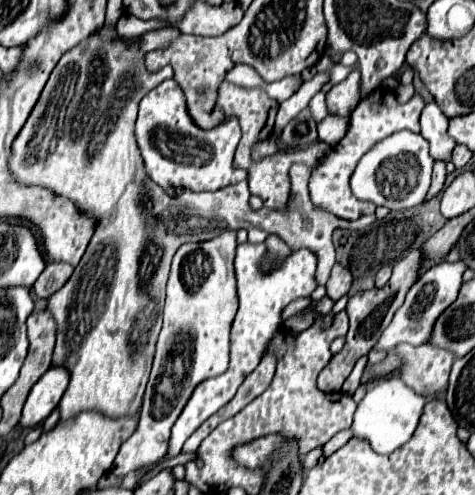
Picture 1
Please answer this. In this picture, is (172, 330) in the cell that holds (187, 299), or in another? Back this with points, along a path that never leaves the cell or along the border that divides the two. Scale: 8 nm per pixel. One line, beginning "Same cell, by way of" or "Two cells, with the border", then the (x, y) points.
Same cell, by way of (185, 316)

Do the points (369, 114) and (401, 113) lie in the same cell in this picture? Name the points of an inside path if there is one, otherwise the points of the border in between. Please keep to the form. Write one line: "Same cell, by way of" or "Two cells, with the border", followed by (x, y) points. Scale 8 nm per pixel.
Same cell, by way of (385, 116)

